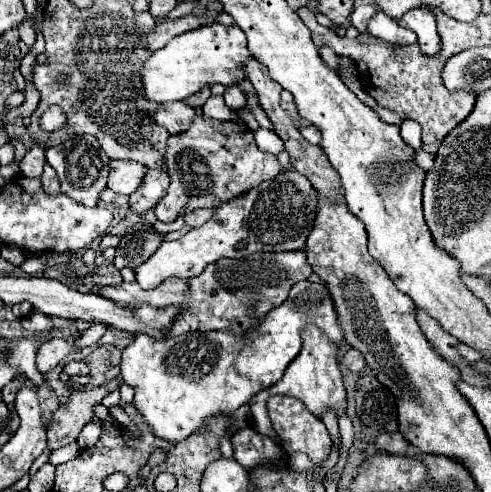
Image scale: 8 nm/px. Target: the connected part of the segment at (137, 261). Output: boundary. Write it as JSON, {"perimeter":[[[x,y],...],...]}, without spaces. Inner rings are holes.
{"perimeter":[[[138,222],[126,230],[120,244],[116,246],[116,258],[114,266],[118,270],[132,268],[136,270],[140,264],[144,264],[162,244],[164,234],[154,230],[154,226]]]}

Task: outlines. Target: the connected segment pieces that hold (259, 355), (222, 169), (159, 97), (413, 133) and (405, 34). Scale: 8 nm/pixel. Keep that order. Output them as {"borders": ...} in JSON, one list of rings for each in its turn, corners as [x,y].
{"borders":[[[[302,280],[290,288],[290,296],[282,306],[266,314],[262,328],[258,328],[258,336],[254,336],[254,344],[242,344],[242,336],[230,336],[230,332],[186,332],[170,340],[154,340],[146,334],[138,334],[122,352],[122,380],[136,390],[134,406],[146,418],[146,422],[150,422],[152,432],[164,440],[178,442],[202,428],[202,422],[208,416],[232,414],[242,404],[248,404],[254,394],[276,384],[284,376],[288,364],[302,350],[302,330],[312,324],[324,330],[332,344],[344,344],[344,330],[326,284]]],[[[202,114],[192,120],[186,132],[168,138],[166,166],[170,174],[170,188],[154,208],[160,222],[174,222],[180,212],[210,208],[244,196],[252,188],[258,188],[264,180],[274,178],[282,168],[274,154],[258,150],[252,130],[246,124],[222,122]]],[[[220,22],[214,28],[198,28],[194,32],[184,32],[182,36],[172,38],[164,48],[154,50],[152,56],[142,64],[140,80],[144,98],[156,104],[184,100],[194,92],[202,90],[206,84],[224,84],[232,86],[236,80],[242,80],[242,70],[238,68],[250,58],[246,48],[246,36],[234,26],[222,26]]],[[[405,119],[400,125],[400,132],[403,140],[416,152],[422,150],[421,127],[417,122]]],[[[376,12],[368,22],[368,32],[388,44],[414,44],[416,34],[396,24],[394,18],[386,16],[384,12]]]]}

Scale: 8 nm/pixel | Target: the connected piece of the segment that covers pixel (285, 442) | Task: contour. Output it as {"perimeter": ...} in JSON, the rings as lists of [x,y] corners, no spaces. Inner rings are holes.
{"perimeter":[[[272,396],[268,400],[268,416],[270,416],[272,428],[274,428],[276,434],[280,436],[280,440],[282,440],[282,450],[286,454],[304,452],[304,454],[310,456],[312,462],[322,462],[328,456],[332,442],[330,442],[330,436],[328,436],[326,426],[316,416],[310,416],[308,408],[298,398]]]}

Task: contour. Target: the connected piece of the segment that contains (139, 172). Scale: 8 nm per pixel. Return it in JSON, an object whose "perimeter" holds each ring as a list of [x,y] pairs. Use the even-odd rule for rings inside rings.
{"perimeter":[[[112,160],[110,162],[110,176],[108,176],[108,188],[112,188],[116,194],[130,196],[146,176],[146,166],[134,160]]]}

